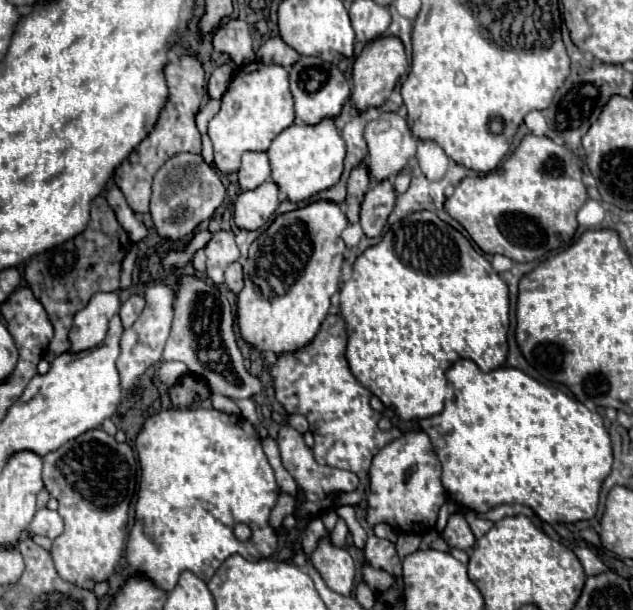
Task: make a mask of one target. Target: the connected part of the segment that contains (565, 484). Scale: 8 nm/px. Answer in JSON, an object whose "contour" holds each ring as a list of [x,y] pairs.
{"contour":[[[460,359],[446,371],[446,379],[448,379],[448,395],[446,395],[444,411],[440,415],[422,419],[420,427],[422,427],[424,433],[428,433],[428,437],[432,441],[432,447],[434,447],[434,451],[436,451],[440,463],[442,463],[442,485],[444,485],[444,489],[460,505],[464,503],[470,509],[474,509],[476,513],[486,513],[486,511],[490,511],[490,509],[494,509],[498,505],[504,505],[504,503],[528,505],[530,509],[534,509],[534,513],[544,523],[576,523],[576,521],[592,519],[596,515],[602,481],[608,477],[608,473],[612,469],[612,443],[610,443],[610,435],[608,435],[608,431],[604,427],[604,421],[602,421],[602,417],[598,413],[588,411],[580,401],[568,397],[560,389],[546,387],[546,385],[538,383],[536,379],[532,379],[526,373],[522,373],[520,369],[514,369],[514,367],[500,367],[500,369],[494,369],[490,373],[484,373],[484,371],[478,369],[478,365],[474,361]]]}

